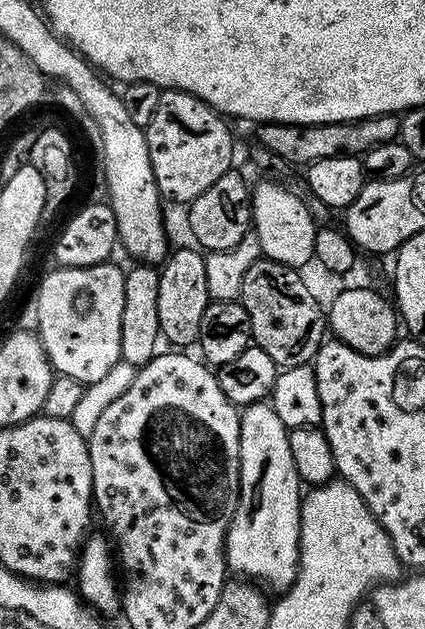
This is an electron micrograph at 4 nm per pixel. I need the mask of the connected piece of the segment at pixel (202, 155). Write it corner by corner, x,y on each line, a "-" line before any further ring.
161,90
158,107
154,110
148,127
143,128
146,137
146,149
150,153
150,165
154,169
154,181
165,200
177,199
181,205
192,203
222,177
222,173
233,170
232,131
224,123
220,112
206,101
194,97
185,91

